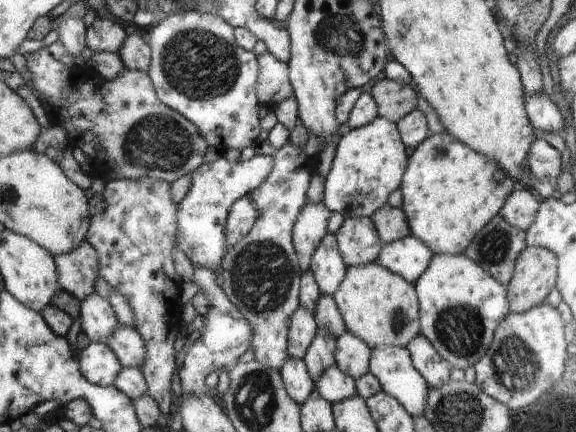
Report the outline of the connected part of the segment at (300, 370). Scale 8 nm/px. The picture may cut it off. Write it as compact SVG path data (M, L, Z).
M288 356L284 362L284 367L279 369L279 372L286 393L290 395L290 399L294 403L298 403L301 406L310 397L310 393L315 388L315 383L308 375L304 360L292 359Z

